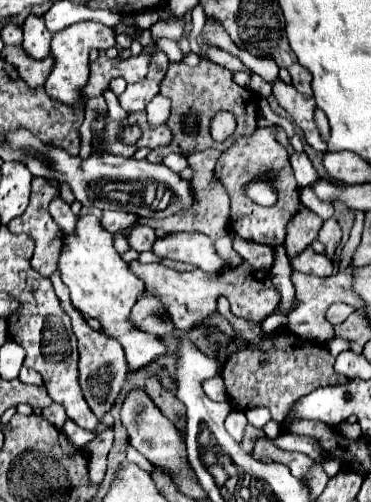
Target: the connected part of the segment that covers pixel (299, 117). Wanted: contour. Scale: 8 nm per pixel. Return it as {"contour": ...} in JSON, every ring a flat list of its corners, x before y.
{"contour":[[277,78,271,84,271,88,273,88,273,96,279,102,279,106,285,108,287,114,293,118,293,122,303,130,307,144,317,152,325,152,327,144,321,140,317,126,313,122,313,110,315,110,313,98,299,94,291,84,285,84,281,78]]}

